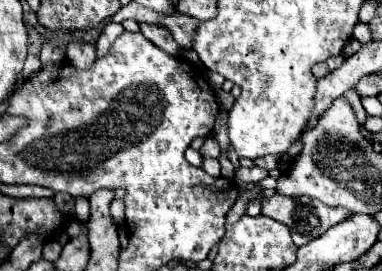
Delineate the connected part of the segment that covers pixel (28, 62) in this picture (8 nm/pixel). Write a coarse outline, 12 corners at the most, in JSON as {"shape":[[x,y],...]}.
{"shape":[[28,54],[22,74],[25,79],[38,72],[42,65],[39,57]]}

